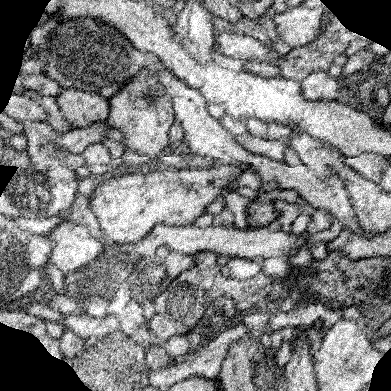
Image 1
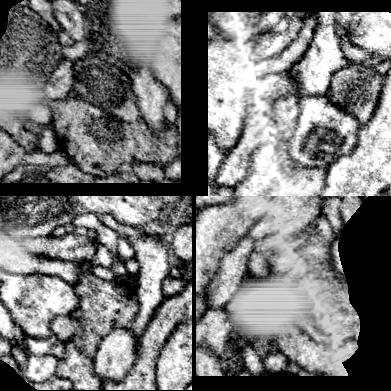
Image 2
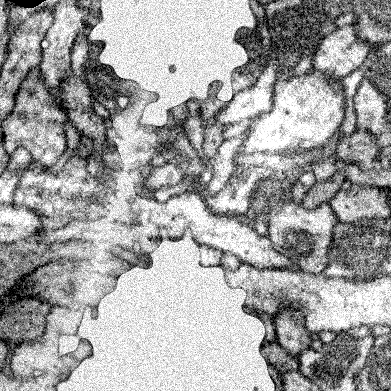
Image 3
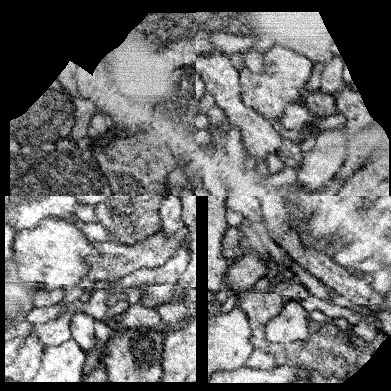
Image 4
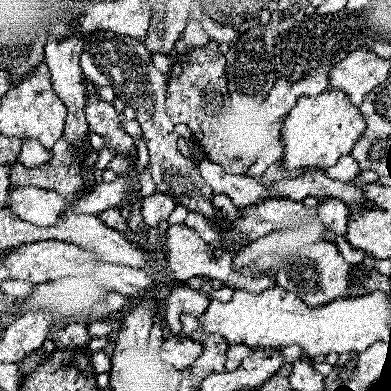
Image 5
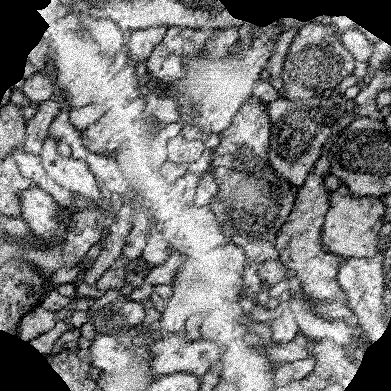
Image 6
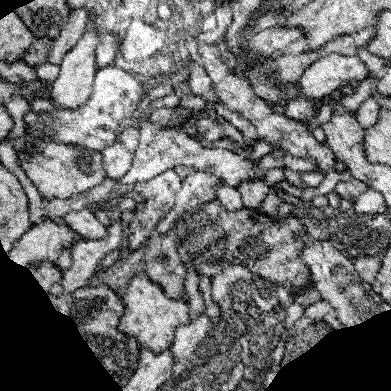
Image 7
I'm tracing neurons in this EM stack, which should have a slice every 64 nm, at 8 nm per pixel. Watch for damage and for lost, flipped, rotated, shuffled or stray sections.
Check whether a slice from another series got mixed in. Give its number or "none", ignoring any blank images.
none

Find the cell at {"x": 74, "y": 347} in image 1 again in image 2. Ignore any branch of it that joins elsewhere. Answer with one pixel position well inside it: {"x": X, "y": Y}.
{"x": 71, "y": 20}

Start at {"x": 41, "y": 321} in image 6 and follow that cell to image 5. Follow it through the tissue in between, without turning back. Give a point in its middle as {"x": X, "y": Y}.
{"x": 102, "y": 363}

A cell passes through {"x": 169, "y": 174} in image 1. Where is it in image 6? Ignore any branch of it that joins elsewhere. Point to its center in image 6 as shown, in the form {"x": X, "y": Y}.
{"x": 352, "y": 229}

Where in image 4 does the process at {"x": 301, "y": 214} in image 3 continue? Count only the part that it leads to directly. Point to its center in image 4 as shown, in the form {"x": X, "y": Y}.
{"x": 134, "y": 363}

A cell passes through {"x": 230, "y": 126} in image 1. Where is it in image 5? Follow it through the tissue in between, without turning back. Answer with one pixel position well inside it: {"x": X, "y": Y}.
{"x": 204, "y": 286}

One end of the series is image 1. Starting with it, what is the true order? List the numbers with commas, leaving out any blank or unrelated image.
1, 3, 2, 5, 4, 7, 6

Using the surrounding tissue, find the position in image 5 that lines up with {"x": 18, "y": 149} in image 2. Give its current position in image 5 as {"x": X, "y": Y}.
{"x": 151, "y": 29}

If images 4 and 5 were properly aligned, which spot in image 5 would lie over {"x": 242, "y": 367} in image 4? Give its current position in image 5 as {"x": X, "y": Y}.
{"x": 249, "y": 351}

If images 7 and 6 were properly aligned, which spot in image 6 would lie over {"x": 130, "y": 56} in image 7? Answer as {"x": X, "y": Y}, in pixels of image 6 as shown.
{"x": 120, "y": 352}

